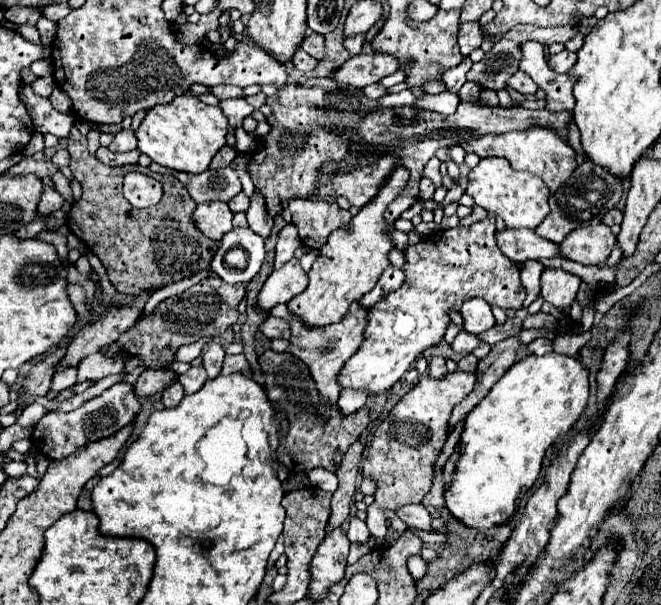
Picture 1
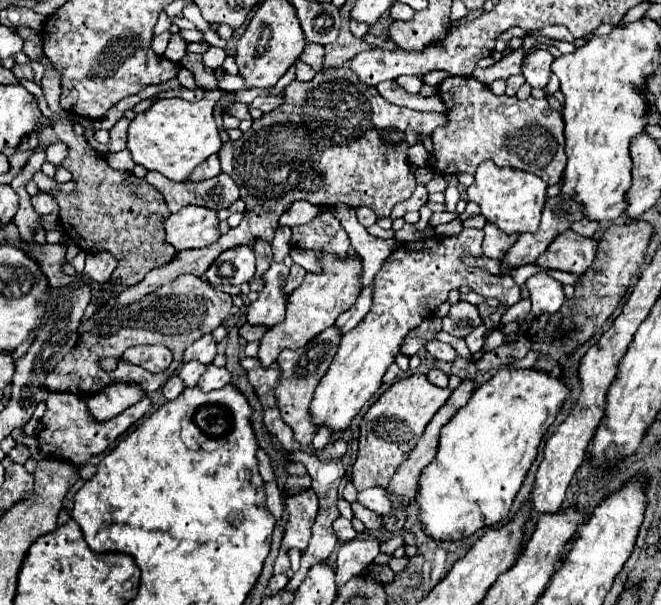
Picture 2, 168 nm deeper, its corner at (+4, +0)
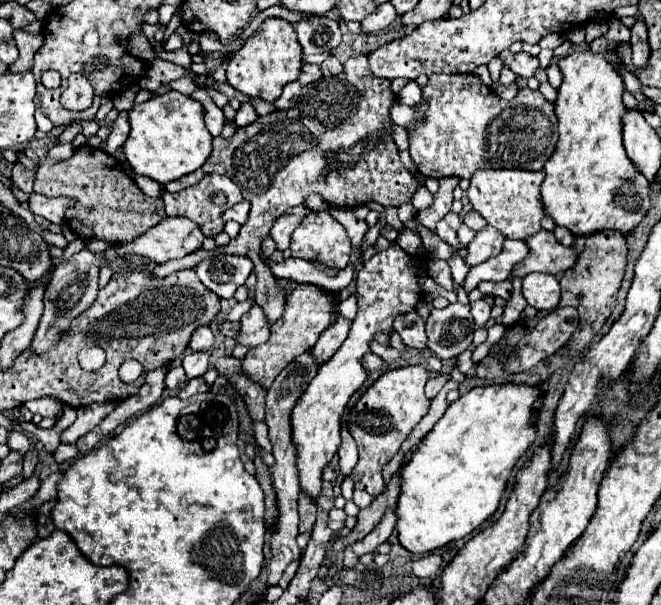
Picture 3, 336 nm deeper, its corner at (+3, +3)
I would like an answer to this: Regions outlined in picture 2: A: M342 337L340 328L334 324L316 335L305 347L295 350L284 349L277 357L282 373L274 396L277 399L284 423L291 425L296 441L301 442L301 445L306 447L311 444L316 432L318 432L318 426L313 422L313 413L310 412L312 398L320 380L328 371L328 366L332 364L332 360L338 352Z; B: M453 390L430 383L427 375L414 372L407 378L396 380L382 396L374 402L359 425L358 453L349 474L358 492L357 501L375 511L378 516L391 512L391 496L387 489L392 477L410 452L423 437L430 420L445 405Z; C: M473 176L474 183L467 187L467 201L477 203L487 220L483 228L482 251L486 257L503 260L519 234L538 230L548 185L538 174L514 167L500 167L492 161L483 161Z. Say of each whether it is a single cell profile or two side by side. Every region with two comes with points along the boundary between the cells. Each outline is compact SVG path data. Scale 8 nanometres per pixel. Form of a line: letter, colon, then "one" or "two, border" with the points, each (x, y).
A: one
B: two, border (386, 487), (380, 485), (359, 492)
C: two, border (487, 222), (493, 222), (508, 234), (518, 234)

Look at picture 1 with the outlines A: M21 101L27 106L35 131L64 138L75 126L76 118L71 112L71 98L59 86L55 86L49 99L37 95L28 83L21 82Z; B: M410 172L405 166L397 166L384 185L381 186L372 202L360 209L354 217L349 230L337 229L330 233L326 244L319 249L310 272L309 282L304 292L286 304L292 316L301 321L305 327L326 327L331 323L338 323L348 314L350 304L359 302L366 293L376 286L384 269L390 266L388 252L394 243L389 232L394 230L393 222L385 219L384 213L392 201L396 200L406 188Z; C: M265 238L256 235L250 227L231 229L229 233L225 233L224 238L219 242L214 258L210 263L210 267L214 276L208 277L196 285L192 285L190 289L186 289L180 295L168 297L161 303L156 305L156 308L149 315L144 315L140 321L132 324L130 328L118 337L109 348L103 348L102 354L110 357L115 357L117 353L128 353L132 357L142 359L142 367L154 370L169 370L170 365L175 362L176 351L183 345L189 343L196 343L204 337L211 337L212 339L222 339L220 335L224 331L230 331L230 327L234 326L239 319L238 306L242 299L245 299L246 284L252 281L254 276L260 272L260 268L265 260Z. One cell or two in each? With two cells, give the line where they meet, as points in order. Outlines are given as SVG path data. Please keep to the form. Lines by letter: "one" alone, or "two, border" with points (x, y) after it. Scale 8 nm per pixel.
A: two, border (49, 99), (50, 103), (58, 111), (71, 113)
B: one
C: two, border (214, 275), (219, 276), (228, 283), (241, 282), (245, 284)

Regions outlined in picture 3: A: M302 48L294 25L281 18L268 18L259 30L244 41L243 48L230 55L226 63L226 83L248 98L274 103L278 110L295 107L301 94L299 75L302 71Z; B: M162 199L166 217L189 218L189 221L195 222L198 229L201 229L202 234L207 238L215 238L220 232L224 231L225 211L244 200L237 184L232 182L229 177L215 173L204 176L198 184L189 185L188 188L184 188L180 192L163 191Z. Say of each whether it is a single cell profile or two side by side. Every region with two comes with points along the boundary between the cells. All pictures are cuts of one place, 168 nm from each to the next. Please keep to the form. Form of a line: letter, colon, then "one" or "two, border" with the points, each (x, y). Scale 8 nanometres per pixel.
A: two, border (297, 81), (288, 83), (275, 103)
B: one

